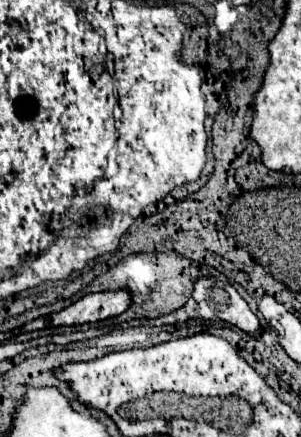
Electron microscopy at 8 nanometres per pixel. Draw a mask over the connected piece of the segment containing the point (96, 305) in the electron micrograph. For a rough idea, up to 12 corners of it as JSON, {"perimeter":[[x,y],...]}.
{"perimeter":[[128,291],[90,293],[52,315],[52,325],[84,325],[124,313]]}

